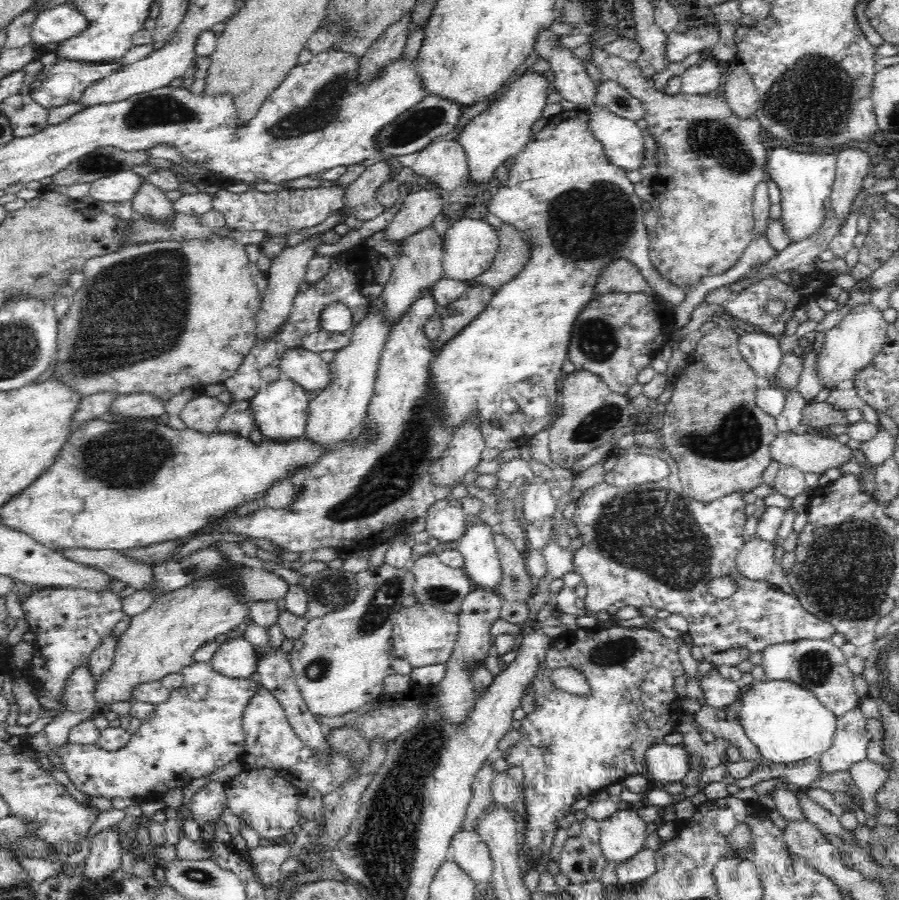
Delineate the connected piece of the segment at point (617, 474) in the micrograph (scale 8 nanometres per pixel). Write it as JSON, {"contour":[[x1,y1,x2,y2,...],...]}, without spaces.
{"contour":[[626,452,611,472,606,473,605,482,611,486,636,486,648,482,660,482,670,475,664,460,646,453]]}

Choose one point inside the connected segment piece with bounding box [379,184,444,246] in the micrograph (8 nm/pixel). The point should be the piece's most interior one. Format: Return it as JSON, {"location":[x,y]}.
{"location":[420,207]}

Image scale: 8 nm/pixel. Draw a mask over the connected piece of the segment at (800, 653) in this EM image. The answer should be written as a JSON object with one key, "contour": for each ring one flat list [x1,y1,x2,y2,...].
{"contour":[[800,640,768,646,762,651,764,679,793,682,813,692,838,718,859,708,861,698,854,691,854,673,846,665,840,648,830,640]]}

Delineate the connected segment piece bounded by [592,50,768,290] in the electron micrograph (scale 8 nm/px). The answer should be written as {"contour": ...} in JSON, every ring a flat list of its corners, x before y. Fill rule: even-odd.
{"contour":[[596,50,594,52,594,58,592,58,594,66,600,70,603,78,607,78,610,82,615,82,618,86,621,86,624,90,628,91,630,96,637,98,644,108,644,120,648,123,648,132,655,139,656,144,656,160,658,160,658,172,656,172,656,177,652,182,653,192,655,194,656,200,658,200,658,210,657,210,657,225,649,235,649,247,650,253,649,258,654,263,654,267,670,280,670,282,680,285,682,290,686,290,688,286,700,282,700,278,703,276,712,276,717,274,722,274,724,271,728,271,730,268,735,266,738,260,746,251,746,248,754,236,755,220,753,215,754,206,754,192,756,186,764,180,764,168,767,166,768,162,768,150,766,150,766,145,764,146,764,141,760,137,760,131,762,129,761,123,755,118,741,118,737,116,728,104,728,99,724,91,721,89,708,94,686,94,678,93,677,95,667,95,663,94,663,91,658,90,653,85,653,81,650,81,650,77,642,75,640,71,640,65,636,61,630,62,626,61,620,57,613,56,608,52,602,52,602,50]]}

